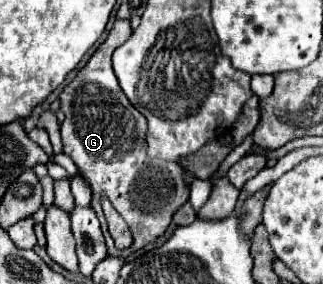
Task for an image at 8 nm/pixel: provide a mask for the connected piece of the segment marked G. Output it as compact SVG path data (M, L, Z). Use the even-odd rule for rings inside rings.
M116 19L106 41L96 49L90 61L78 71L74 81L60 93L62 111L66 115L62 123L62 151L72 157L82 171L86 183L92 187L90 207L96 211L102 233L106 237L110 257L128 257L138 249L154 243L170 225L172 215L188 201L188 185L184 181L184 169L176 161L148 159L146 155L146 119L130 105L118 79L112 71L110 55L118 43L124 43L132 35L130 19ZM100 195L106 195L114 209L128 223L134 243L120 251L108 233L106 219L100 207Z

